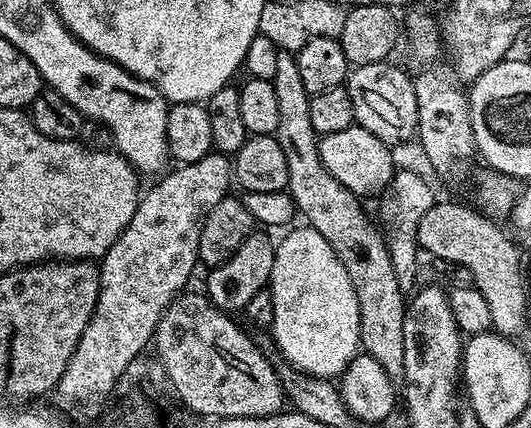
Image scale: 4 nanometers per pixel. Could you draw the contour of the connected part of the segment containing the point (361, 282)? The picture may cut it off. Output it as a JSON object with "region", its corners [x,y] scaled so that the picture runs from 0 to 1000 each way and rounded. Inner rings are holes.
{"region":[[[539,121],[525,124],[520,140],[520,178],[512,187],[520,206],[520,234],[527,250],[527,290],[524,292],[524,311],[520,315],[529,350],[535,355],[535,374],[542,374],[542,451],[554,460],[554,472],[561,481],[561,500],[567,502],[580,526],[595,542],[603,542],[603,551],[610,551],[610,561],[618,561],[618,570],[625,570],[625,589],[633,589],[633,598],[640,598],[640,607],[648,617],[648,626],[655,626],[655,645],[663,645],[663,673],[670,673],[670,701],[678,710],[678,776],[682,778],[682,808],[699,829],[695,832],[702,843],[716,850],[716,860],[723,860],[723,869],[736,890],[750,893],[759,886],[763,876],[761,864],[761,748],[765,745],[765,715],[761,713],[761,685],[748,668],[746,636],[740,633],[738,598],[733,593],[729,563],[723,558],[721,544],[716,544],[697,521],[693,502],[682,493],[676,456],[667,453],[655,439],[648,439],[648,430],[640,430],[640,421],[633,421],[625,411],[625,402],[618,402],[618,393],[610,393],[610,374],[603,374],[603,355],[599,353],[599,334],[603,315],[588,299],[588,280],[584,278],[584,234],[586,220],[573,206],[573,187],[565,187],[565,159],[561,157],[561,138],[552,124],[539,126]]]}

